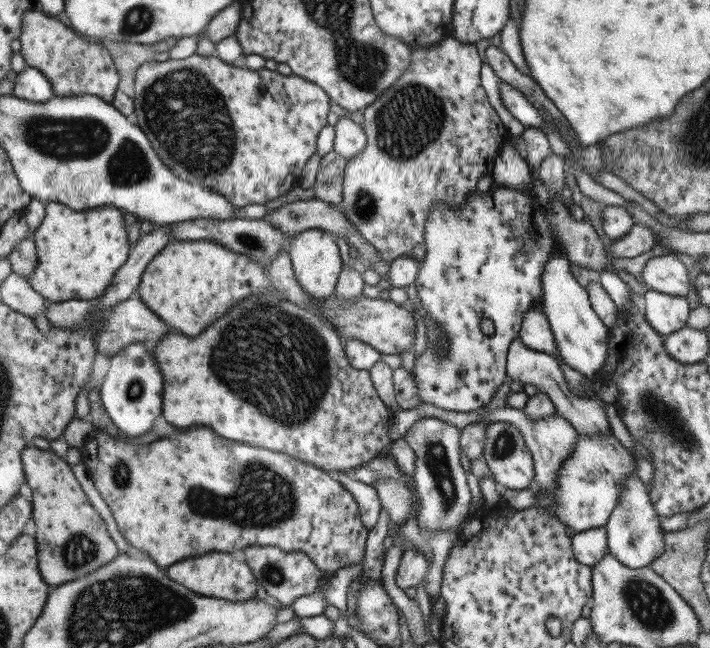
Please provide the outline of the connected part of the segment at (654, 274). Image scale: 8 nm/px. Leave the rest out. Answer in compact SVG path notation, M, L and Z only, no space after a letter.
M675 254L652 257L641 270L646 288L671 296L685 297L691 290L689 273Z

